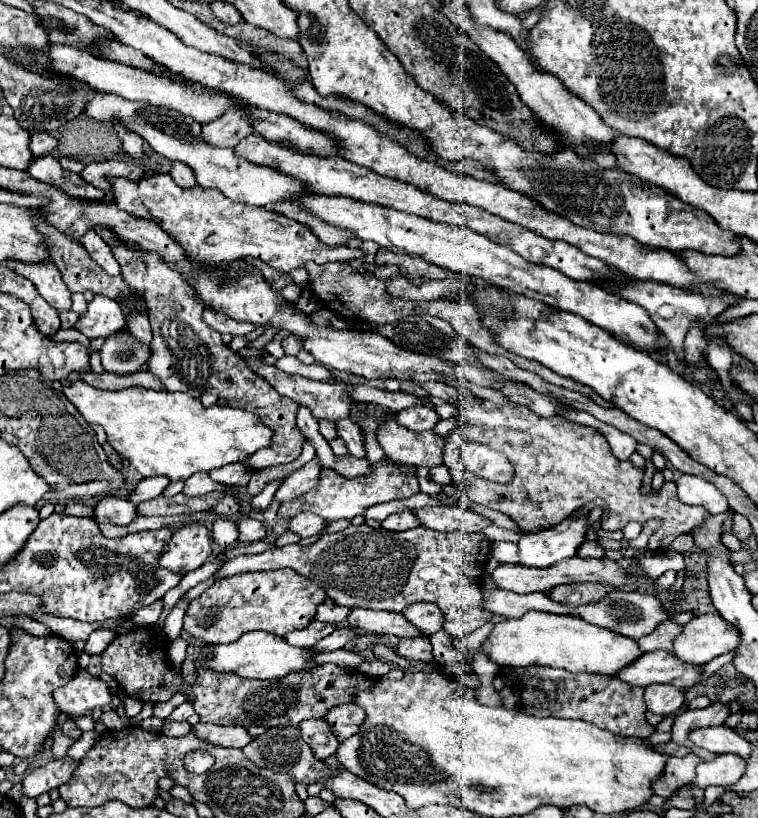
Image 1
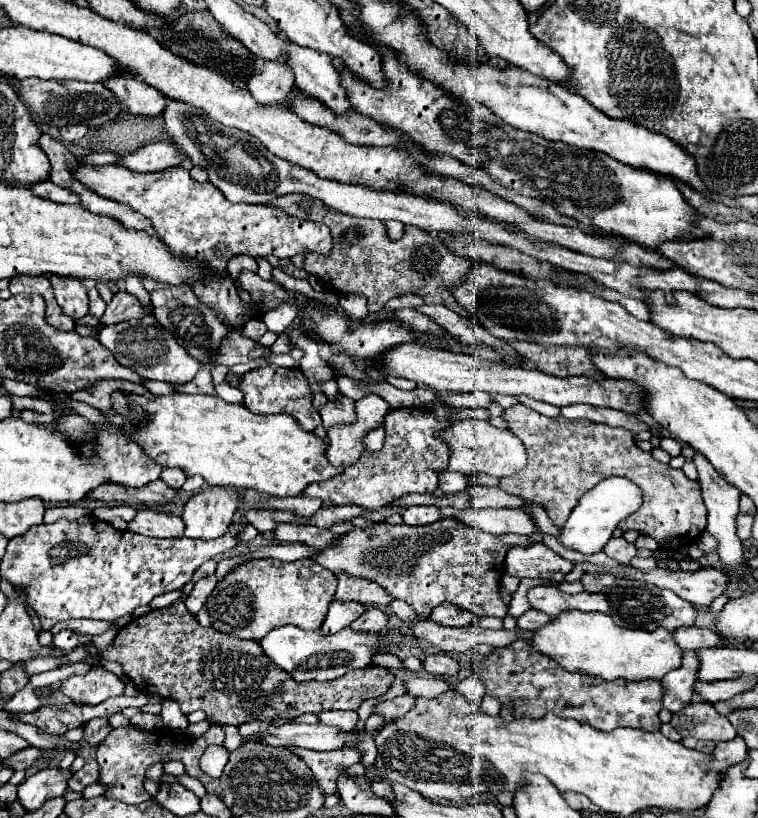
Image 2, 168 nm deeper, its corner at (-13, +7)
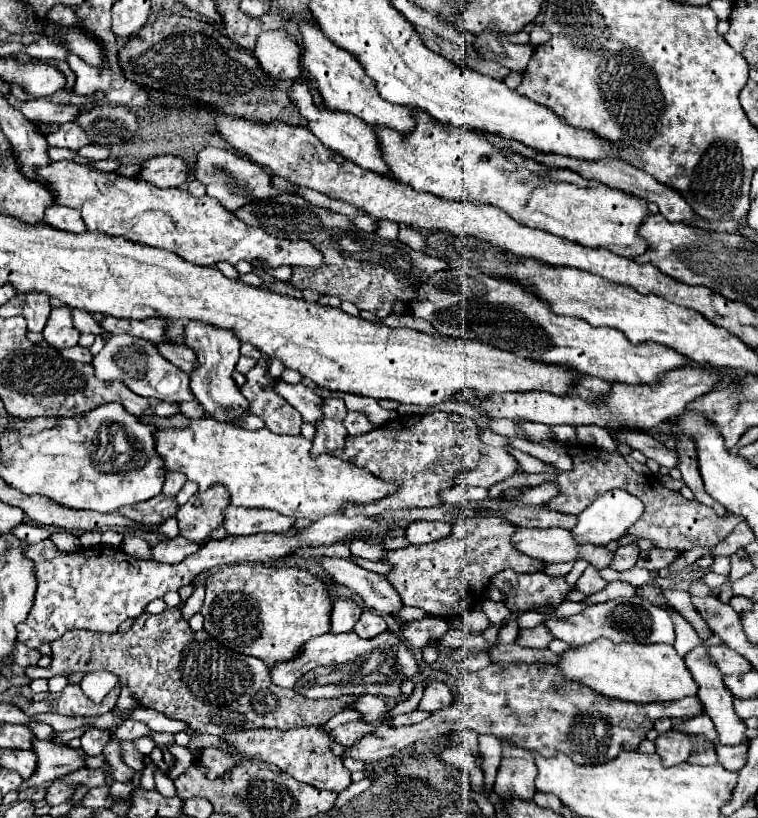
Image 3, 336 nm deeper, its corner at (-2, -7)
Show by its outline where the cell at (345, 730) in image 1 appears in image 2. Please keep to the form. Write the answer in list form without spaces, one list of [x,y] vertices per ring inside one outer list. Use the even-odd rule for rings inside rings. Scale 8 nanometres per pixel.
[[[401,695],[391,701],[383,701],[375,707],[375,713],[383,713],[385,719],[399,719],[403,717],[411,707],[415,705],[415,697],[411,695]]]

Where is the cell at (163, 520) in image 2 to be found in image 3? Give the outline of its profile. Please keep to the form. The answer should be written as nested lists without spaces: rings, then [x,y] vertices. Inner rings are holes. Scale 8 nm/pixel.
[[[174,537],[174,539],[160,541],[150,549],[152,549],[152,559],[162,563],[178,563],[188,555],[192,555],[194,551],[198,551],[198,545],[200,543],[186,543],[186,539],[182,537]]]

